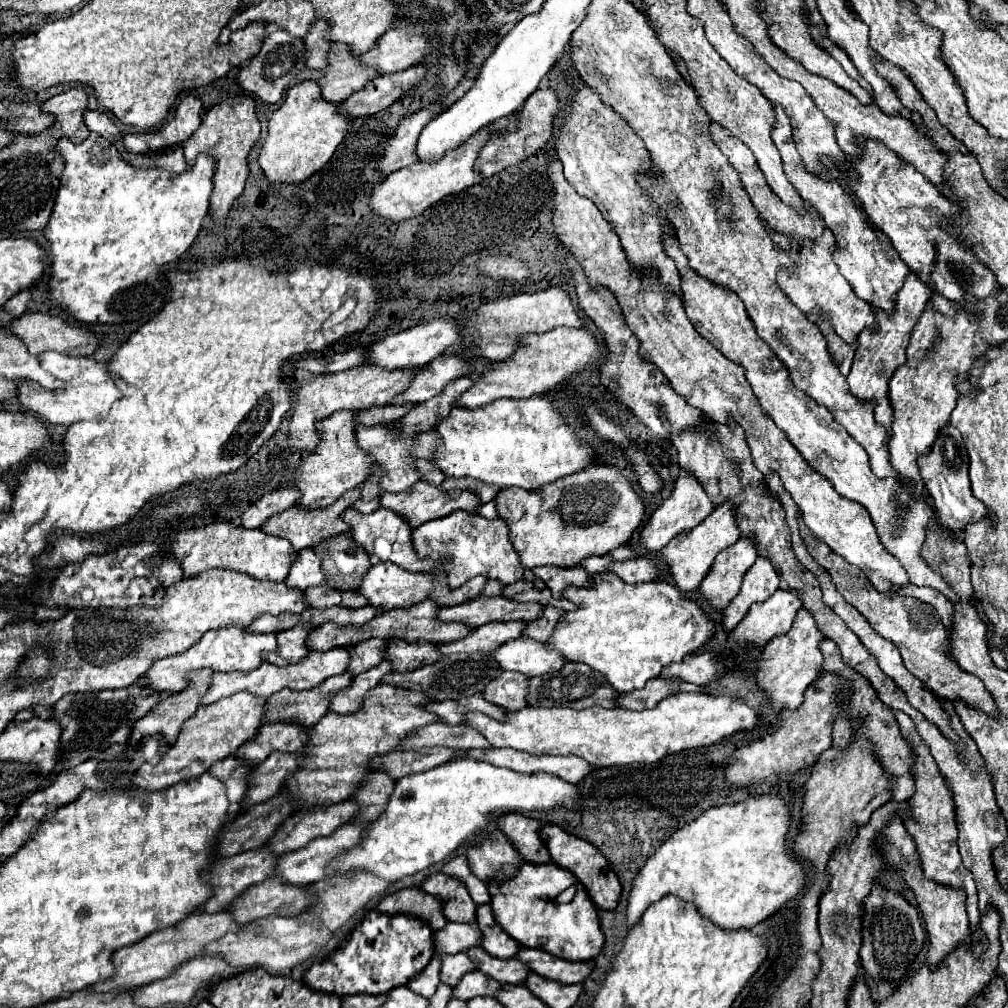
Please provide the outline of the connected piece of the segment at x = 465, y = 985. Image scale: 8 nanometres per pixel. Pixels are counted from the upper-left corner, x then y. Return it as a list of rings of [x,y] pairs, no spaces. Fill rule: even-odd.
[[[474,970],[474,974],[466,974],[466,978],[462,978],[462,982],[454,988],[454,998],[460,998],[464,1002],[476,998],[476,996],[496,996],[500,992],[502,984],[478,970]]]

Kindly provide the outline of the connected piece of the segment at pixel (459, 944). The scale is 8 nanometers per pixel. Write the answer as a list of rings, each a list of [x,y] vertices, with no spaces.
[[[448,922],[444,930],[434,932],[434,948],[438,954],[458,954],[482,944],[482,932],[476,924]]]

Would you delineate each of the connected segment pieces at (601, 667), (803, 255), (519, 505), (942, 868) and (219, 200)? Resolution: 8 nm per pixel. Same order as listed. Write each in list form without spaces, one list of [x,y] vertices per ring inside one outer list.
[[[592,574],[592,578],[596,582],[592,588],[566,588],[564,598],[578,604],[578,610],[564,614],[562,622],[550,636],[548,646],[560,650],[568,662],[584,662],[592,670],[606,674],[608,682],[618,692],[642,688],[648,680],[660,676],[666,666],[682,662],[682,658],[708,644],[714,634],[714,620],[700,608],[700,602],[684,596],[684,592],[668,580],[626,584],[614,574]]]
[[[768,228],[768,230],[770,230],[770,234],[774,234],[774,242],[778,242],[778,246],[782,246],[782,250],[786,250],[796,262],[796,270],[792,274],[788,274],[788,272],[778,274],[778,284],[788,292],[792,302],[802,312],[808,314],[818,306],[822,318],[830,322],[834,332],[846,344],[854,344],[862,330],[870,330],[870,332],[878,330],[878,320],[876,320],[876,314],[874,314],[872,306],[868,302],[862,302],[854,294],[852,286],[848,286],[848,280],[840,274],[840,270],[838,270],[838,266],[834,262],[834,250],[838,246],[836,246],[836,240],[830,234],[830,230],[824,230],[824,236],[820,238],[820,242],[804,242],[800,254],[796,254],[790,248],[790,238],[776,234],[772,228]]]
[[[602,464],[590,466],[566,478],[558,478],[556,482],[540,486],[538,490],[502,488],[496,502],[500,518],[506,520],[510,526],[512,544],[520,554],[522,564],[530,570],[536,566],[574,568],[590,556],[604,556],[616,550],[618,546],[628,544],[632,534],[640,528],[646,514],[644,500],[634,492],[632,484],[624,482],[622,472],[616,466],[602,466]]]
[[[894,712],[896,720],[900,724],[900,732],[904,734],[904,738],[908,738],[914,746],[916,752],[916,766],[914,766],[914,780],[916,780],[916,792],[910,798],[912,804],[912,818],[904,818],[904,826],[910,832],[910,836],[916,842],[916,850],[920,854],[922,860],[922,870],[924,876],[928,880],[934,880],[936,884],[942,886],[950,886],[950,888],[958,888],[966,892],[966,912],[968,912],[968,920],[970,920],[970,930],[972,930],[972,946],[974,946],[974,958],[980,958],[986,952],[986,934],[980,928],[980,912],[978,912],[978,900],[976,900],[976,886],[972,880],[972,874],[966,870],[962,856],[958,852],[958,830],[956,830],[956,806],[954,806],[954,798],[952,798],[952,790],[948,786],[948,782],[944,780],[944,776],[940,774],[934,758],[928,752],[928,746],[922,742],[922,738],[916,732],[916,726],[912,722],[912,718],[908,718],[904,712]]]
[[[240,94],[234,100],[228,98],[216,106],[212,106],[204,116],[200,128],[184,142],[184,156],[188,164],[194,164],[198,152],[210,154],[216,158],[214,170],[214,194],[210,200],[210,214],[216,224],[224,224],[224,218],[232,206],[232,202],[242,194],[244,182],[248,178],[248,154],[252,146],[260,138],[260,122],[256,118],[256,102],[254,98]]]

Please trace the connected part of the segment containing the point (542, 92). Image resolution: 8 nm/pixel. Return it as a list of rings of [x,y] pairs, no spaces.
[[[540,88],[536,90],[524,104],[524,108],[520,110],[522,114],[522,130],[518,130],[518,134],[506,134],[506,138],[490,138],[490,142],[482,148],[482,152],[478,154],[478,162],[476,162],[476,170],[480,174],[484,174],[486,178],[502,172],[506,166],[514,166],[524,162],[526,158],[534,156],[538,150],[546,148],[552,140],[552,132],[554,132],[554,118],[558,114],[560,102],[558,96],[552,88]]]

